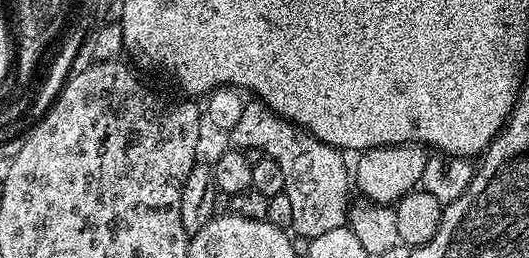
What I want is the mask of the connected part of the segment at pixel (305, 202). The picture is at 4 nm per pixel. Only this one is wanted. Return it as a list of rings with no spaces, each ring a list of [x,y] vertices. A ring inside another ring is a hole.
[[[251,100],[245,102],[243,114],[237,126],[233,126],[227,132],[232,149],[240,151],[253,152],[259,150],[264,157],[273,159],[279,165],[283,175],[283,192],[292,204],[293,222],[290,229],[292,233],[310,240],[313,237],[320,236],[330,230],[335,230],[344,225],[348,215],[349,199],[347,196],[351,191],[351,172],[349,166],[345,164],[342,151],[321,142],[315,135],[309,134],[305,129],[296,126],[289,120],[281,119],[271,108],[267,107],[260,100]]]

